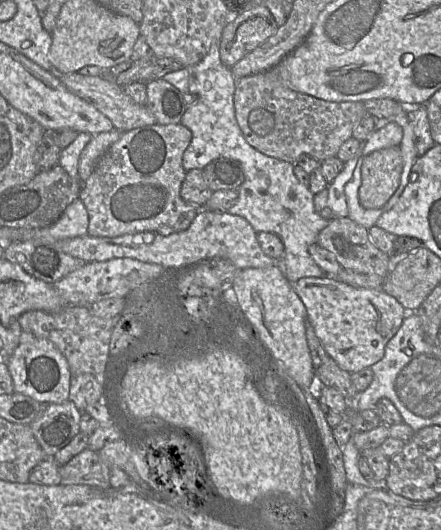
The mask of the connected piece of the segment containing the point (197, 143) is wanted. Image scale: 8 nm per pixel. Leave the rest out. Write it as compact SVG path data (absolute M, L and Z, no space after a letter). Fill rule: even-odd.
M220 39L213 42L199 63L187 69L189 92L196 95L197 101L186 109L180 121L192 132L192 140L183 154L183 168L186 171L203 169L218 158L237 160L243 169L244 182L237 189L237 202L228 212L245 218L257 233L270 232L280 237L284 244L280 266L291 284L303 277L325 277L326 273L313 260L308 248L317 243L319 233L330 221L315 211L314 194L296 178L294 164L264 155L245 140L235 117L237 80L220 59Z

